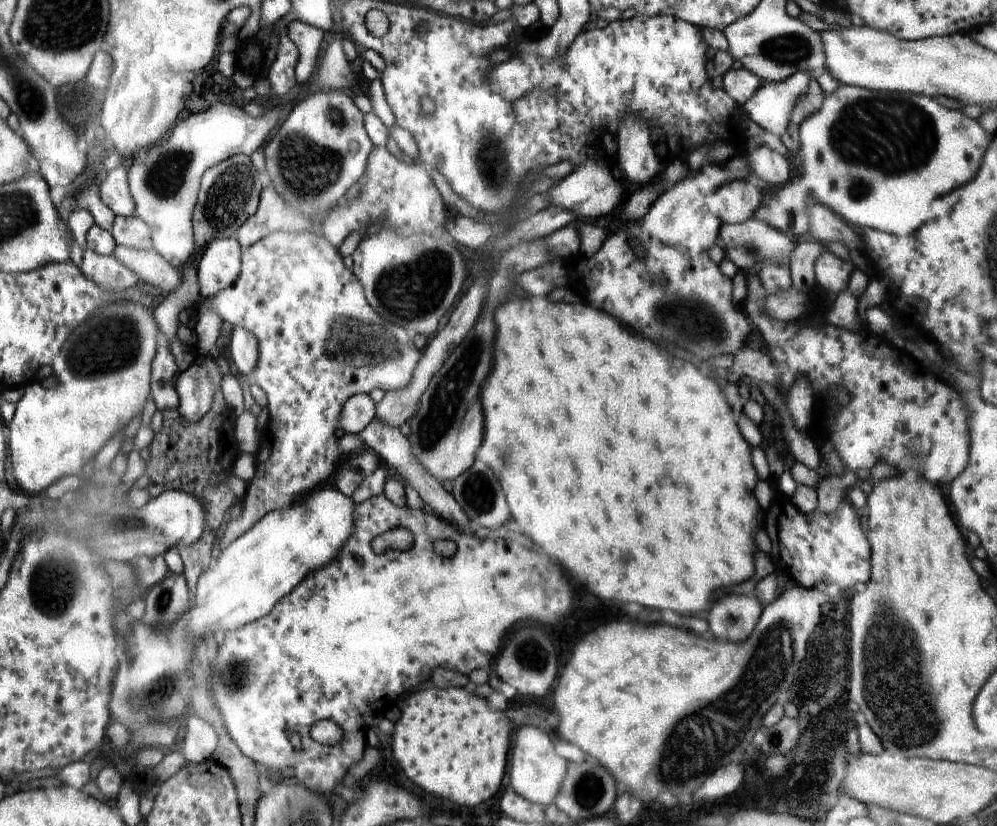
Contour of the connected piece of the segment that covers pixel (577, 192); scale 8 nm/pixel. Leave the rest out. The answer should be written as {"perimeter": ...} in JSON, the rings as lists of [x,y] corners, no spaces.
{"perimeter":[[[590,158],[588,162],[584,162],[574,174],[560,180],[557,186],[546,193],[552,196],[554,204],[564,206],[572,212],[578,212],[578,216],[582,216],[582,218],[610,214],[610,212],[614,212],[614,208],[618,208],[624,202],[624,186],[612,176],[612,172],[606,168],[606,164],[596,158]]]}

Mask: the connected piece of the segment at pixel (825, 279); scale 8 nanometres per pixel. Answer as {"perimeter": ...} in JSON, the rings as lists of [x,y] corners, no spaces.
{"perimeter":[[[824,254],[816,262],[816,282],[826,288],[826,290],[846,290],[848,288],[848,278],[852,272],[852,264],[832,256]]]}

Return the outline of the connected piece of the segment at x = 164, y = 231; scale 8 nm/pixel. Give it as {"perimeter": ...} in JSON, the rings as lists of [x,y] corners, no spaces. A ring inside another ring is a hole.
{"perimeter":[[[214,104],[208,110],[187,116],[172,128],[170,136],[125,163],[135,204],[133,216],[146,224],[154,250],[174,268],[182,270],[190,259],[195,258],[192,219],[206,169],[235,154],[250,157],[266,142],[266,136],[278,122],[278,114],[279,110],[272,110],[252,118],[232,104]]]}

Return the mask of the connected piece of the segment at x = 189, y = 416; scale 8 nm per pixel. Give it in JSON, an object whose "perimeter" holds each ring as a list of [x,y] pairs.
{"perimeter":[[[200,351],[194,362],[176,378],[180,416],[188,423],[200,420],[210,410],[214,391],[220,383],[221,373],[213,356]]]}

